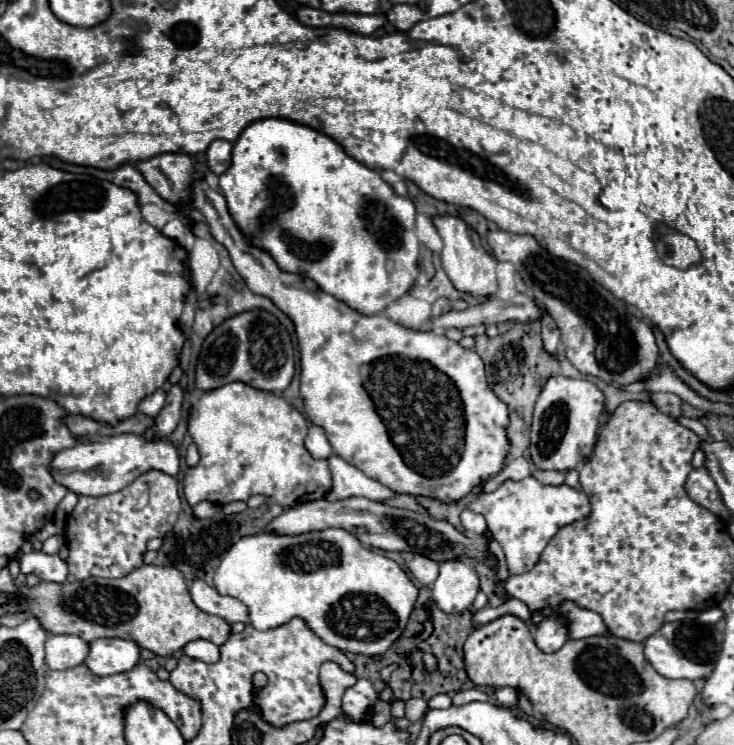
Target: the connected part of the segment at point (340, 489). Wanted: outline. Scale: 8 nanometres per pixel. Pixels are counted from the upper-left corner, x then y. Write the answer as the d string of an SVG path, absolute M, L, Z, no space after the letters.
M329 456L329 468L333 474L333 488L327 494L327 500L343 500L351 496L365 496L369 500L391 500L397 496L391 488L383 486L381 482L365 476L361 470L351 466L349 462L341 460L339 456Z

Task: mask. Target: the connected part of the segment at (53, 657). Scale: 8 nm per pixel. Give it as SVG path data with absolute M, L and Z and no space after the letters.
M49 634L45 642L45 664L53 670L67 670L83 664L89 644L73 634Z

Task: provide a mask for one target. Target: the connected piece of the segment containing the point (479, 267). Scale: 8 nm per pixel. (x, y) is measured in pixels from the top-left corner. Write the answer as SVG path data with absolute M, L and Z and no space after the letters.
M437 216L433 224L443 238L441 260L453 286L459 292L465 292L471 296L487 296L487 298L495 296L497 294L497 276L495 276L497 260L483 248L477 232L473 232L461 218L455 218L455 216Z

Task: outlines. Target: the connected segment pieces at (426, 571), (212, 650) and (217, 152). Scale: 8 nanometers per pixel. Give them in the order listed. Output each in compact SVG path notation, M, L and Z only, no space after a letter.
M403 552L403 560L407 564L407 568L411 570L411 574L421 582L421 584L433 584L439 572L439 562L421 556L421 554L413 554L413 552Z
M193 640L183 648L183 654L201 662L217 662L219 660L219 648L209 640Z
M215 140L205 152L205 164L213 174L223 174L231 164L231 148L233 144L227 140Z

